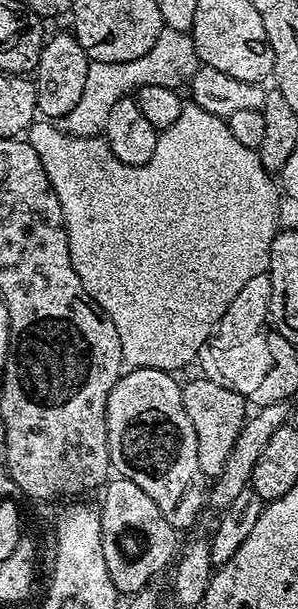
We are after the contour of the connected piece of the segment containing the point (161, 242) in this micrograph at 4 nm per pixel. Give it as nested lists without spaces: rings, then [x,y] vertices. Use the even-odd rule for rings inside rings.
[[[195,104],[185,105],[178,120],[159,131],[154,156],[150,156],[150,160],[141,166],[122,164],[122,160],[118,160],[118,156],[110,152],[103,137],[77,138],[75,134],[65,132],[59,125],[48,120],[33,121],[26,131],[26,140],[34,148],[34,152],[38,152],[42,168],[58,196],[58,204],[62,204],[62,216],[68,233],[70,260],[74,264],[74,272],[78,272],[78,280],[82,280],[82,288],[86,288],[92,301],[101,306],[106,316],[110,316],[110,320],[114,320],[114,328],[118,328],[118,340],[122,340],[122,356],[125,363],[132,368],[154,368],[169,372],[177,372],[176,370],[182,369],[183,366],[192,366],[197,361],[200,347],[213,334],[230,302],[254,276],[265,273],[268,268],[270,244],[281,225],[279,222],[282,198],[273,175],[262,164],[259,153],[246,148],[246,144],[241,144],[230,133],[225,119],[214,116]]]

